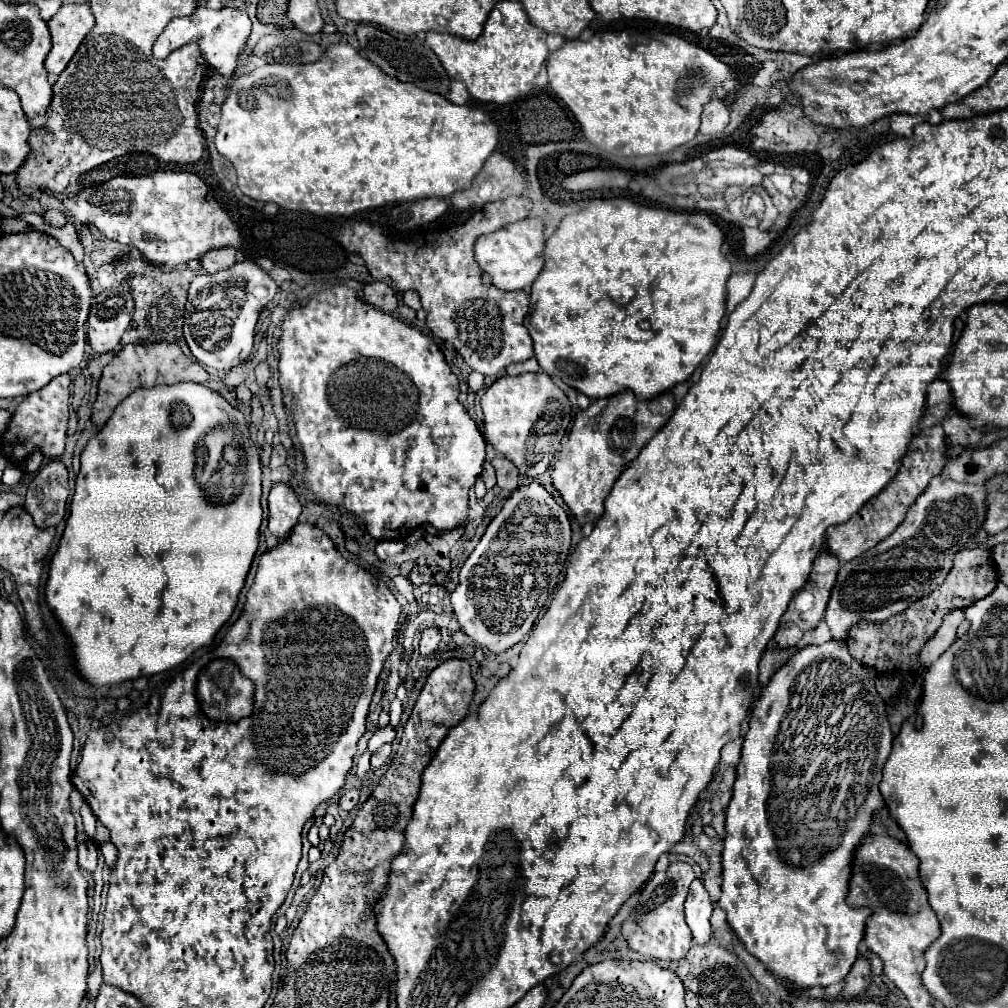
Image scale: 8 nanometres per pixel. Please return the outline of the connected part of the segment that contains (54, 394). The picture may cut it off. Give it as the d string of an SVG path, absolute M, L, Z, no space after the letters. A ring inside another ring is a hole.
M69 375L55 377L47 387L27 395L15 409L5 433L3 433L3 455L13 463L23 463L33 451L41 451L47 459L57 459L65 451L65 437L69 429Z

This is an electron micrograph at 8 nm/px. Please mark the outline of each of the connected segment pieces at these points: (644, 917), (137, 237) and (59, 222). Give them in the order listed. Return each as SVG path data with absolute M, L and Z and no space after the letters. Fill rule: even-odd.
M671 863L665 873L655 873L651 881L641 891L641 901L637 903L633 915L623 923L623 937L629 947L651 959L681 961L691 947L691 929L685 923L683 903L689 891L695 871L689 863Z
M163 171L145 177L115 177L63 199L73 221L95 225L105 237L135 245L153 265L177 267L217 247L241 247L241 233L195 173Z
M51 209L43 217L45 217L45 223L49 223L53 227L63 227L69 221L69 217L65 215L65 211L59 211L59 209Z

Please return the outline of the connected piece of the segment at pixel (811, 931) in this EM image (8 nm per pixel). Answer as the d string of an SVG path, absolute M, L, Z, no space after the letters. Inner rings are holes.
M829 639L821 645L805 645L801 647L761 689L759 699L753 705L749 731L743 737L743 753L737 765L737 779L733 785L733 797L725 811L725 831L727 837L723 841L723 885L719 905L727 911L727 923L735 931L735 935L745 943L747 951L755 955L773 975L779 979L787 979L797 987L827 987L831 983L843 981L857 961L857 947L865 935L865 919L871 915L867 907L851 907L847 903L849 879L851 879L851 861L855 849L863 843L863 837L871 831L871 821L875 811L879 811L885 801L879 793L879 783L883 775L883 765L891 753L891 727L887 721L885 701L875 689L875 679L867 675L867 671L857 671L857 661L849 655L845 639Z

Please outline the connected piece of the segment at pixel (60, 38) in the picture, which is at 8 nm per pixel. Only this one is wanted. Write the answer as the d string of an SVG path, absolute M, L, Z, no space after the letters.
M63 5L53 19L49 21L49 31L53 37L53 49L45 59L45 69L51 75L59 75L71 57L75 55L77 47L85 39L85 35L93 29L95 17L89 5Z

